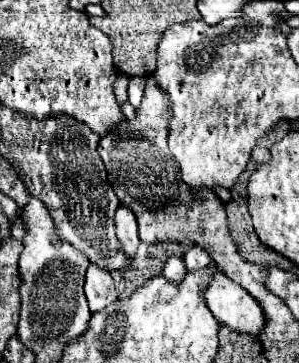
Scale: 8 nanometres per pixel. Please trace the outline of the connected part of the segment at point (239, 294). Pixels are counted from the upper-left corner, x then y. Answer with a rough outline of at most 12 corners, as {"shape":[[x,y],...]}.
{"shape":[[217,270],[203,302],[221,324],[259,338],[261,306]]}

